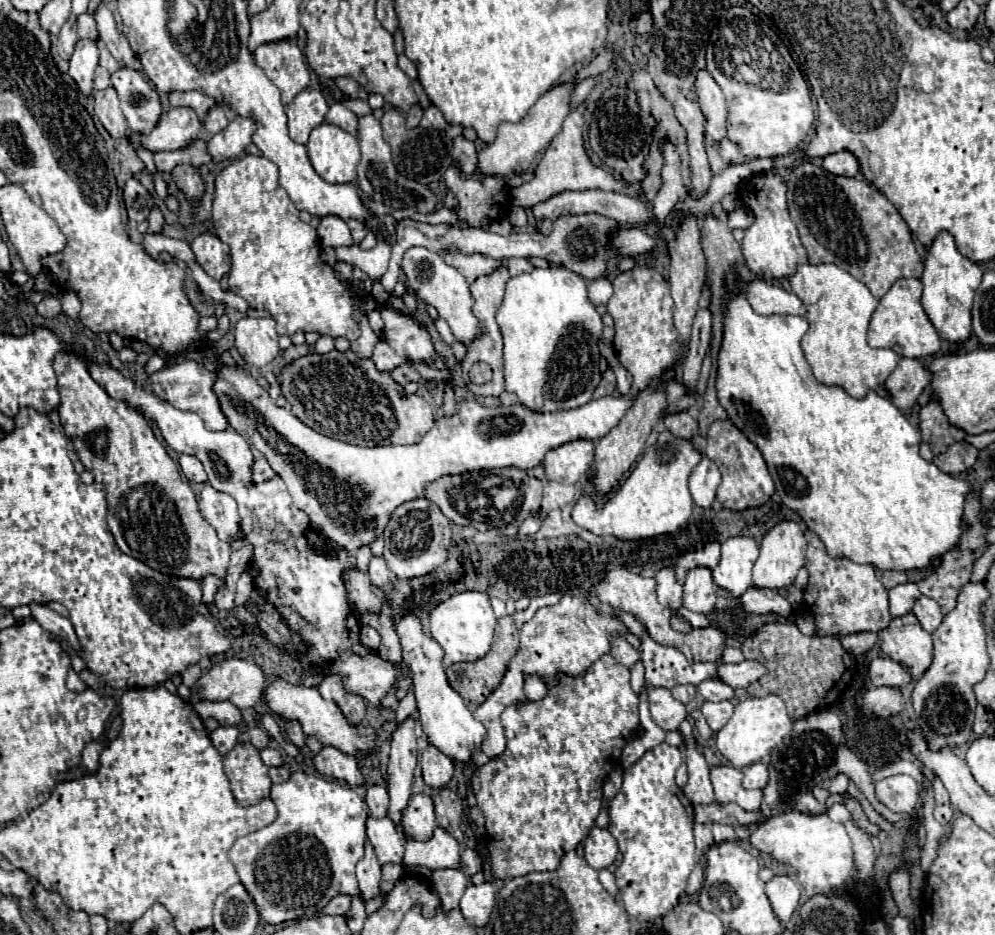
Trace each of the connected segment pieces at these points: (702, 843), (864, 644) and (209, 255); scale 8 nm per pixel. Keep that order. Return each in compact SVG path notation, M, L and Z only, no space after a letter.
M695 824L695 844L697 844L697 850L701 852L699 856L703 856L703 852L709 850L709 846L713 844L713 834L707 824Z
M859 632L859 634L849 634L849 636L843 636L839 638L843 648L853 654L853 656L861 656L865 654L867 650L871 650L875 646L875 642L879 640L879 636L875 632Z
M211 232L199 234L193 240L191 248L197 256L197 262L215 280L221 280L221 276L225 276L229 272L229 268L231 268L229 246L225 242L221 242L221 238L217 238L215 234L211 234Z

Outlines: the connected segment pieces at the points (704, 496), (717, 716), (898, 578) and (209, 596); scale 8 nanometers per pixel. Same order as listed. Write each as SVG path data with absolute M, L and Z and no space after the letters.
M703 456L701 462L689 474L689 492L693 496L693 502L701 508L709 508L715 500L715 490L719 482L721 482L721 474L715 462Z
M705 702L701 712L707 718L707 724L711 726L711 730L721 730L733 714L733 704L731 702Z
M877 568L877 578L883 582L883 586L895 588L897 584L905 584L907 582L907 574L905 572L895 572L895 570L879 570Z
M215 576L203 578L203 598L201 598L201 602L205 602L205 606L209 606L215 598L217 590L221 590L221 588L225 588L225 584L219 578L215 578Z

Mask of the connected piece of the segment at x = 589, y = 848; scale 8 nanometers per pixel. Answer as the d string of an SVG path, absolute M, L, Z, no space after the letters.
M591 828L589 836L583 842L585 846L585 860L595 870L603 870L611 866L617 858L617 840L609 834L607 828Z

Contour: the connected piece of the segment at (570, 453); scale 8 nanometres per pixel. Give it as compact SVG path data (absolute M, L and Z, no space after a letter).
M575 440L549 450L543 460L545 478L559 484L575 484L593 462L593 442Z

